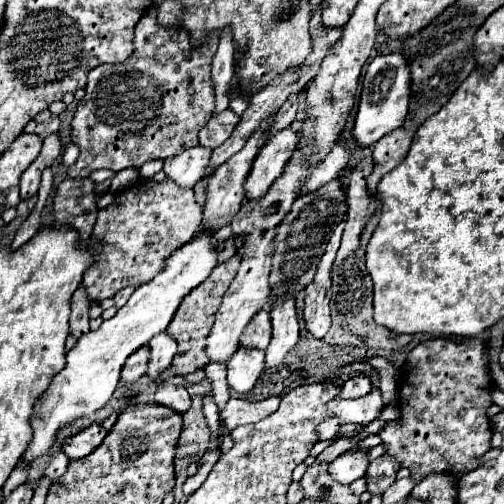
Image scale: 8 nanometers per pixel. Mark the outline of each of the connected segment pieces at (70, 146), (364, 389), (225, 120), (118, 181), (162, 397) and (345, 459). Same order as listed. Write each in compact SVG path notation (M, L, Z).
M71 141L67 145L65 145L62 153L63 166L66 169L71 167L76 162L79 153L80 153L79 148Z
M354 376L354 378L350 378L342 384L338 396L342 396L342 398L360 398L360 396L366 396L370 390L372 390L372 382L370 382L368 376Z
M230 108L212 116L210 122L200 130L200 146L206 146L206 148L220 146L224 140L230 138L230 132L238 124L238 120L240 118Z
M134 168L120 170L120 172L116 172L116 176L112 178L110 190L112 190L112 192L120 192L122 188L128 188L130 184L134 184L136 178L138 178L138 170L134 170Z
M160 384L156 394L154 394L154 402L168 406L176 412L186 412L190 408L190 394L184 386L174 386L174 384Z
M366 450L356 452L356 454L342 454L334 462L328 464L328 474L332 480L348 486L350 482L362 478L366 474L368 460L366 460Z

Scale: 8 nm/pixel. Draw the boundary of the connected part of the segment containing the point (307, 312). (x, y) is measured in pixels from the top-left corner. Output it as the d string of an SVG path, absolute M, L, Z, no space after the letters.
M342 218L334 232L332 238L326 246L326 252L318 264L318 272L316 278L310 282L310 286L306 288L306 304L304 304L304 320L306 320L306 328L310 334L314 334L316 338L324 338L324 334L331 327L331 310L330 295L332 295L332 279L330 274L330 264L336 258L338 246L340 246L340 236L344 230L346 218Z

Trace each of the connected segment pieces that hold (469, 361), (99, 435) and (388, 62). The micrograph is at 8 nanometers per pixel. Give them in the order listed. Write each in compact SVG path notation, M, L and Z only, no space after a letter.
M436 338L420 342L406 360L406 376L402 382L410 382L408 396L400 394L400 418L390 420L378 432L382 444L386 446L388 456L394 456L400 466L412 472L412 478L420 482L430 472L450 472L450 474L464 474L480 464L476 462L478 456L490 450L490 418L486 416L488 408L492 406L492 382L488 372L488 350L480 338Z
M92 424L90 428L82 430L80 434L68 438L62 444L62 450L70 460L82 460L102 444L104 436L106 436L106 430L100 424Z
M386 54L370 60L362 80L362 100L354 124L354 138L360 146L372 146L384 134L402 126L410 102L410 68L406 68L406 56Z

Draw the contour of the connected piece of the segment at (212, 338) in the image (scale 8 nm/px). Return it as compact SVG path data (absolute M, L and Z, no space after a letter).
M294 152L288 166L284 168L284 174L272 184L268 194L260 200L244 202L240 212L234 216L234 220L230 224L232 230L236 230L234 236L240 238L238 254L242 256L242 264L240 264L240 270L238 270L236 278L232 280L230 288L226 290L226 294L222 298L222 304L216 312L214 328L206 336L206 354L216 364L226 364L230 360L230 356L234 356L234 352L240 348L242 330L246 328L250 318L254 318L254 314L260 308L264 308L266 302L268 302L268 296L270 296L268 274L270 274L270 266L272 266L272 246L270 246L270 242L274 238L276 226L286 216L286 212L290 212L290 206L292 206L294 198L298 196L296 192L298 192L298 188L300 188L300 184L306 176L308 176L308 172L302 164L302 152Z

